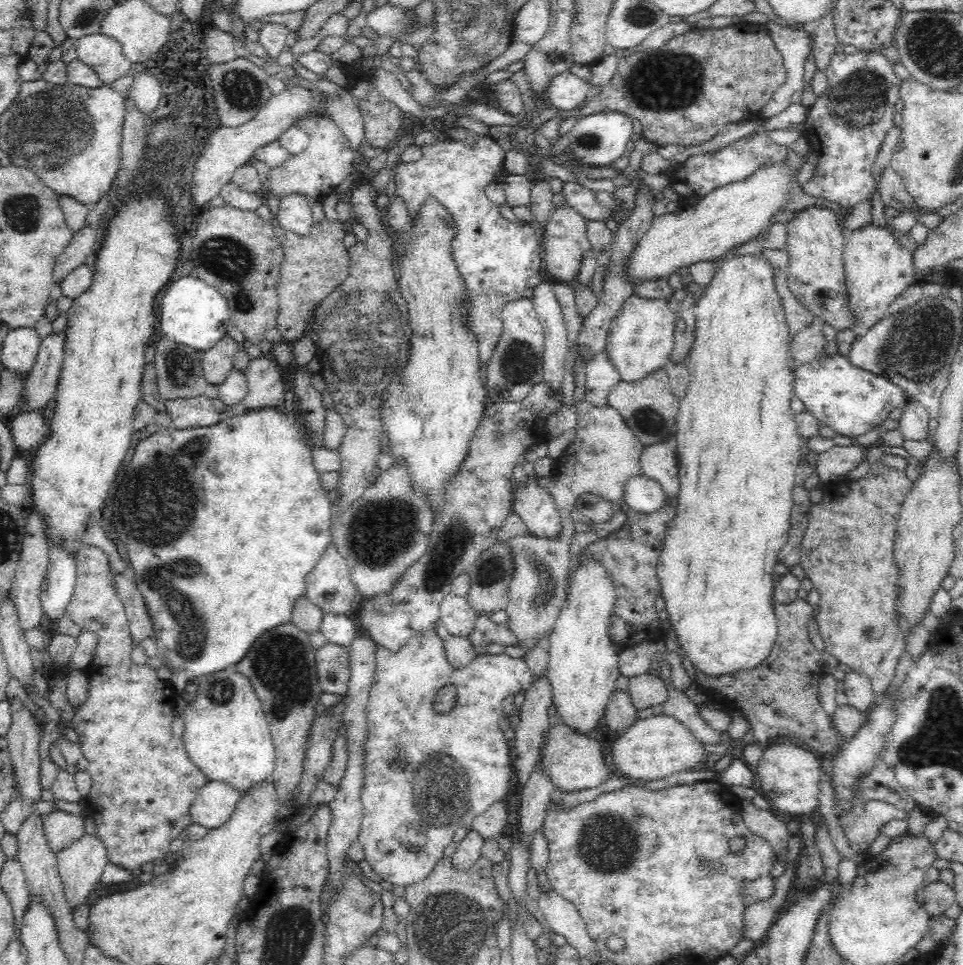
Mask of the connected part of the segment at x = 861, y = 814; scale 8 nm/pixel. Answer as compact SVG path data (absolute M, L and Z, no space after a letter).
M864 799L863 803L858 802L839 819L854 852L863 852L865 860L871 860L873 856L869 854L868 848L879 835L880 828L890 820L903 820L906 815L904 809L887 802Z

